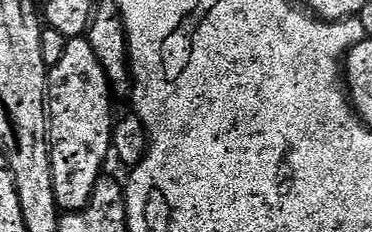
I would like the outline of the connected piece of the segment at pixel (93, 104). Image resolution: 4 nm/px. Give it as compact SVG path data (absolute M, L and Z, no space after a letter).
M88 38L69 40L67 49L63 49L63 57L59 60L59 65L51 68L47 75L49 156L54 179L55 201L62 212L68 213L84 209L95 193L95 185L101 180L106 170L105 158L110 158L111 155L115 122L113 103L109 100L109 95L111 96L109 78L103 65L99 65L99 57L95 57L95 49L91 49Z

